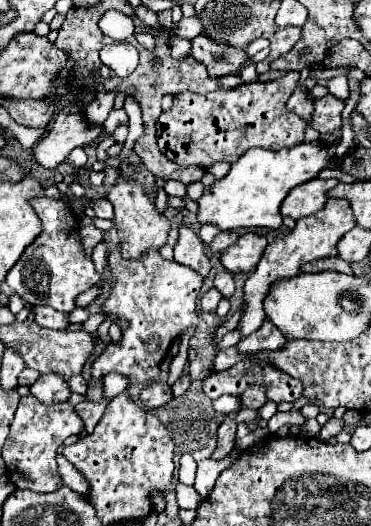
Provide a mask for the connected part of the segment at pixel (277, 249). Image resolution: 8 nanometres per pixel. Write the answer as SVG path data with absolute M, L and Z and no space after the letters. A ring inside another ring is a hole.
M329 198L325 208L313 216L307 216L307 218L301 218L297 222L297 226L285 234L285 236L277 236L267 248L265 248L265 254L263 258L259 260L257 264L257 270L255 274L251 274L245 282L245 314L239 322L239 332L243 336L249 336L251 332L255 332L263 320L267 318L265 316L265 310L263 310L263 298L267 296L269 292L269 286L277 280L277 278L293 278L299 274L299 268L301 264L305 262L313 262L317 258L325 258L325 256L337 256L337 242L345 236L345 232L349 232L351 228L355 226L355 218L353 218L353 212L351 212L351 204L349 200L335 200L335 198Z

